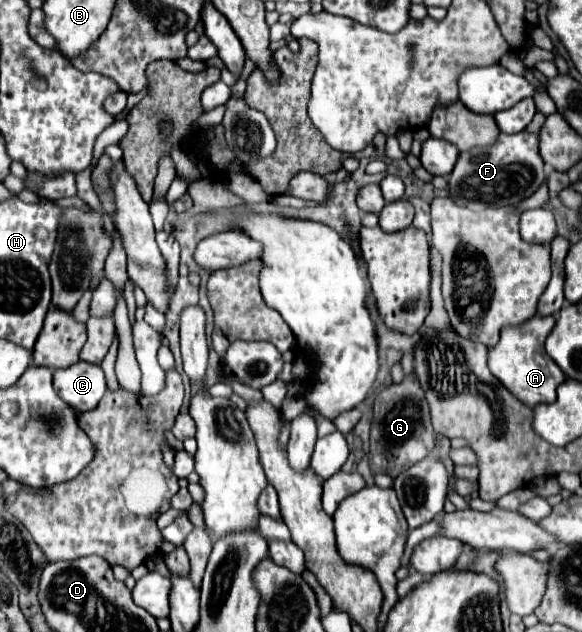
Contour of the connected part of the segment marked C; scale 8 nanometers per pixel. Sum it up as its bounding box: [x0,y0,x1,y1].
[53,361,107,411]

